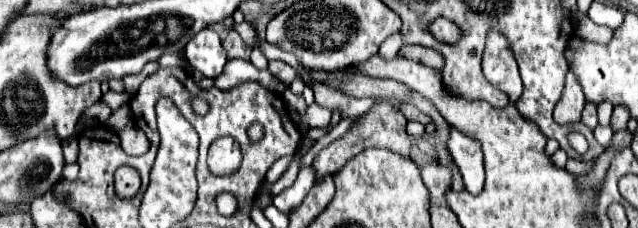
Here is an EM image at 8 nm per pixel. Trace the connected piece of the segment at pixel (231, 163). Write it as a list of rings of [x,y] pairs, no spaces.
[[[218,138],[210,150],[208,150],[208,168],[212,174],[222,176],[222,174],[232,174],[240,168],[242,162],[242,152],[240,144],[234,138]]]

